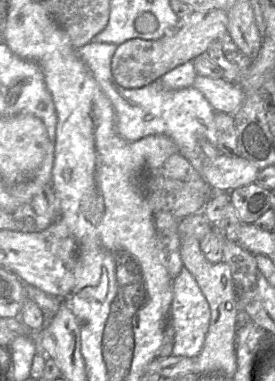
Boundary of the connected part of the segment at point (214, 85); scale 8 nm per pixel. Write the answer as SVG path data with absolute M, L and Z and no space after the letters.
M196 76L192 87L199 90L216 112L234 115L241 107L245 93L236 83Z

